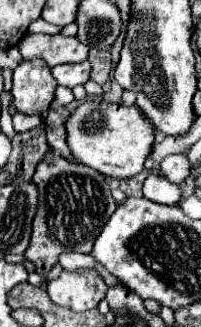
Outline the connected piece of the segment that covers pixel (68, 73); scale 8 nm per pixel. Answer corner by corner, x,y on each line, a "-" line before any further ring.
89,61
73,63
73,65
55,65
51,69
51,73
53,73
53,77
57,79
59,85
73,89
75,85
83,85
89,79
91,65
89,65

